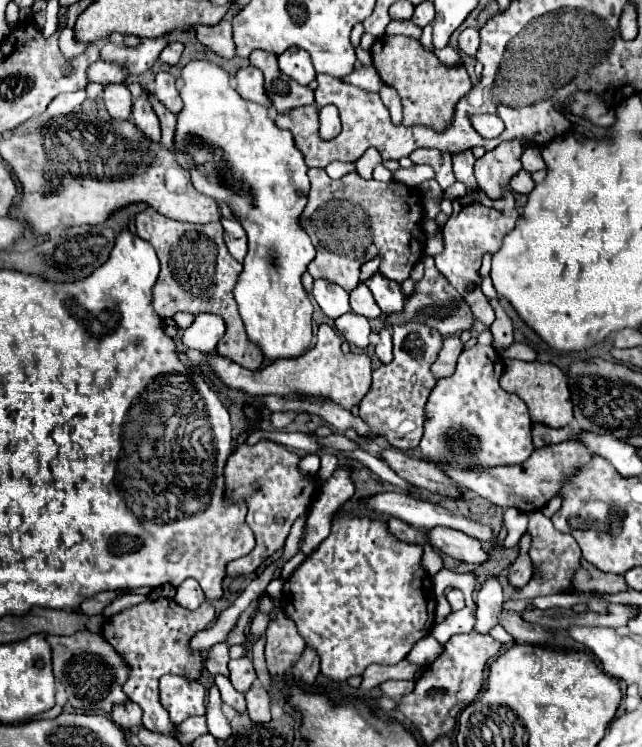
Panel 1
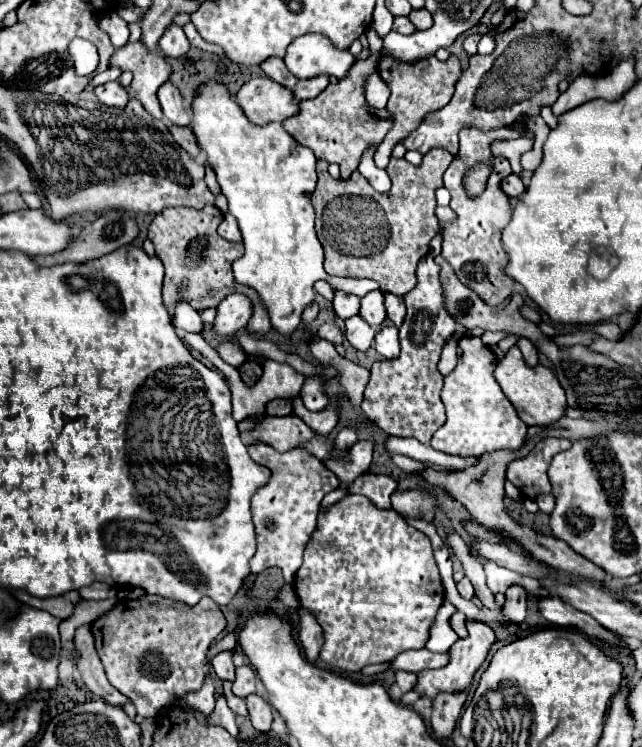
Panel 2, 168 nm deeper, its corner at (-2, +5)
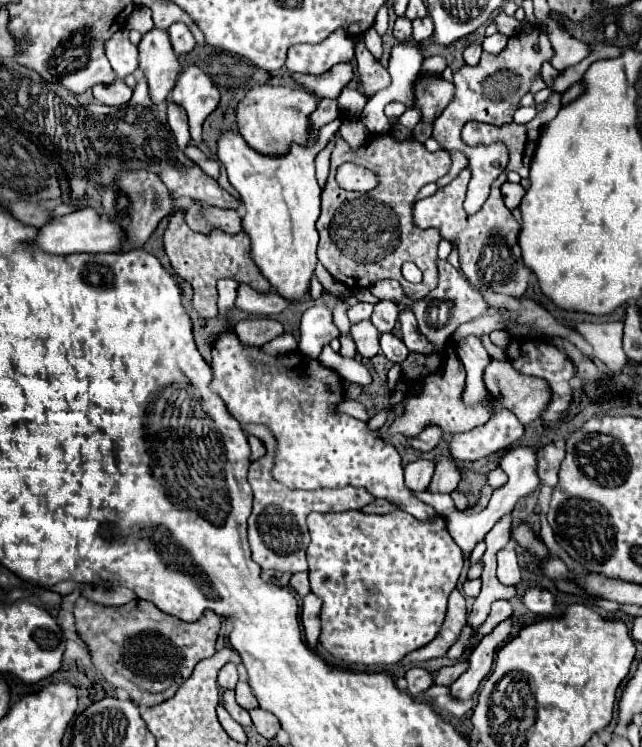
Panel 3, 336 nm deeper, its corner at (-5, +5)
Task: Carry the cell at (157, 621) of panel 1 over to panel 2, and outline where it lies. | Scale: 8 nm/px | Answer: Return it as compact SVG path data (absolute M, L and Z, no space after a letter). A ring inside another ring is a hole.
M144 596L138 600L124 600L104 616L96 618L92 624L92 634L110 684L132 700L140 718L148 718L162 714L162 710L172 706L180 696L196 692L204 684L208 672L206 652L224 626L226 620L222 610L208 596L202 598L196 606L180 604L162 596Z

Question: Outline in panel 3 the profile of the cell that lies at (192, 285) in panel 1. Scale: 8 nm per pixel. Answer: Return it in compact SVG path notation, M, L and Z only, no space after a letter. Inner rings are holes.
M175 212L173 216L169 216L169 228L165 232L163 242L165 242L165 252L171 260L173 270L191 284L193 308L203 318L217 316L217 288L215 286L217 286L217 280L221 280L221 278L239 280L261 292L267 292L271 288L267 278L259 272L259 268L251 260L251 242L245 232L225 234L219 230L213 230L209 236L205 236L205 234L193 232L187 226L183 212Z

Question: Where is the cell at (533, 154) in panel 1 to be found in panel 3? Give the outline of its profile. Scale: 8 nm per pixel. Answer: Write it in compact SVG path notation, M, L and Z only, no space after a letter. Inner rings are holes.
M545 62L542 66L542 70L541 70L541 75L547 85L547 87L551 90L551 94L555 94L556 92L553 89L553 84L554 81L556 80L556 78L559 76L559 72L557 70L555 70L555 68L553 68L551 66L551 64L549 64L549 62Z

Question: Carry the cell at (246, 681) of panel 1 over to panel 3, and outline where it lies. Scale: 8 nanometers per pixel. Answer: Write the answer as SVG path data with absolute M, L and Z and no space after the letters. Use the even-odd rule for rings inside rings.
M239 682L237 688L235 688L235 694L237 694L237 704L239 704L241 708L245 708L245 710L253 710L253 708L259 706L247 682Z

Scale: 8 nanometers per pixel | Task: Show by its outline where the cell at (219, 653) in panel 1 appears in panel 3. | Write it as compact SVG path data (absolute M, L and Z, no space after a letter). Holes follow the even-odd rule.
M229 662L219 670L217 686L221 686L223 690L235 690L235 684L237 684L237 666Z

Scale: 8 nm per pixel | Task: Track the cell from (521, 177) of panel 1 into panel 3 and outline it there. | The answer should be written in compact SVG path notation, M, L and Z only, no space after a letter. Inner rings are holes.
M505 182L503 188L501 188L501 192L503 192L503 198L505 198L505 206L507 206L509 210L519 208L521 198L525 196L525 190L523 190L521 184L509 184L509 182Z

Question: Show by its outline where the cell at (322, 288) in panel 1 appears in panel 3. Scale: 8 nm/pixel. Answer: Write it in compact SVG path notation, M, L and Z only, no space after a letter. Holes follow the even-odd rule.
M359 302L359 304L355 304L355 306L349 308L349 320L351 320L351 324L369 320L371 314L373 314L373 304L367 304L367 302Z

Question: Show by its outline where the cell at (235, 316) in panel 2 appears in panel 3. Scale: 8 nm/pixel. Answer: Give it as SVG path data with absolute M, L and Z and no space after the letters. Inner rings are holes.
M241 284L235 304L237 308L249 312L251 316L275 316L275 314L281 314L289 306L289 300L285 300L275 290L263 294L263 292L253 290L247 284Z

